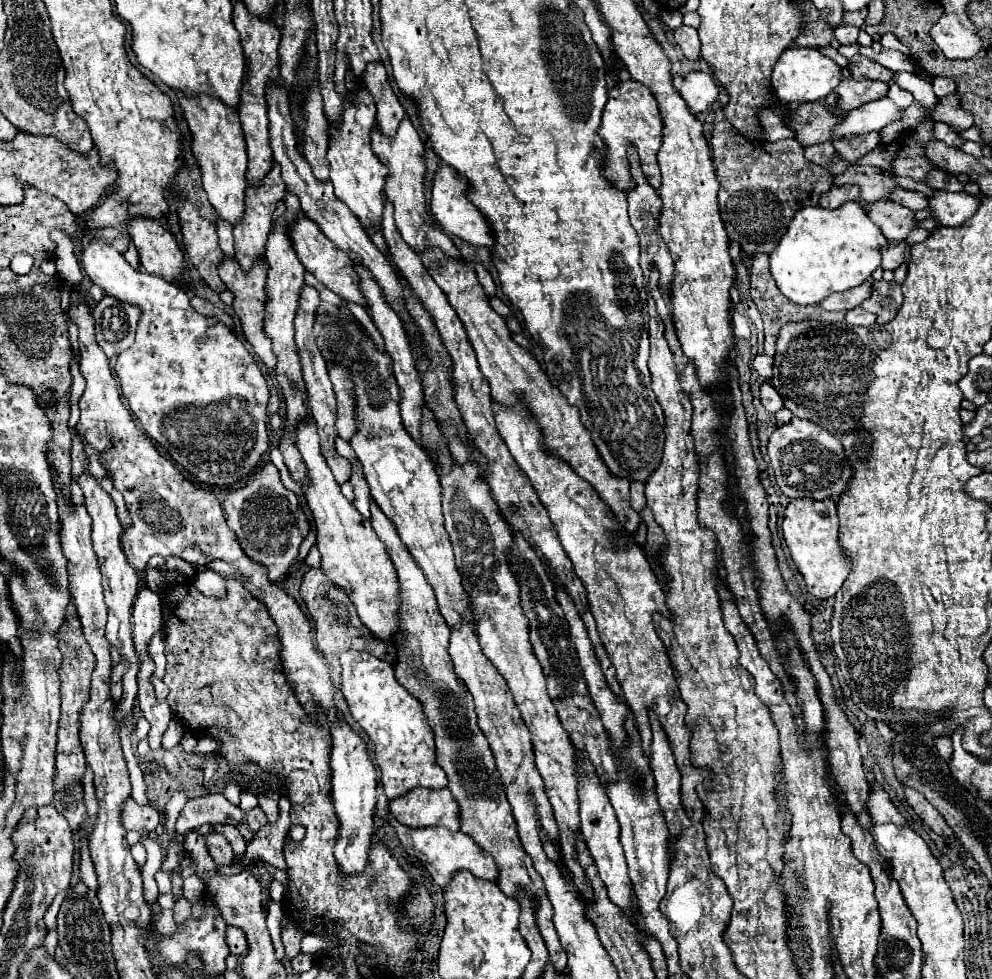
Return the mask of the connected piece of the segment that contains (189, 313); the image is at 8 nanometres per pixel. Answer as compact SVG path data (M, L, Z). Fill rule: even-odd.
M91 235L81 253L81 265L91 281L99 285L105 295L117 299L119 303L129 303L141 309L135 343L131 349L123 351L117 357L115 365L115 375L119 377L121 393L129 401L131 413L143 425L147 435L155 439L167 451L167 455L189 475L211 487L233 489L255 471L269 449L269 389L253 355L219 319L199 315L189 305L189 297L181 287L167 283L157 275L135 271L129 263L125 263L119 251L107 247L107 243L93 241Z

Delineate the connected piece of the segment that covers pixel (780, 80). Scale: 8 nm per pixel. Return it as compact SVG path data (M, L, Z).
M789 47L787 51L781 53L771 73L773 95L775 99L787 105L825 99L831 93L831 89L839 85L839 81L841 81L841 67L813 47Z

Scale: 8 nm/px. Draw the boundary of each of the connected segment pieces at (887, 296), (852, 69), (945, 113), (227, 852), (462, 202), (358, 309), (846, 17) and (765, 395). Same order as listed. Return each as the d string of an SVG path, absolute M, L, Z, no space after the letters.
M871 281L871 297L861 303L863 311L877 317L877 323L891 321L901 307L901 285L895 281Z
M861 59L859 63L849 63L849 73L853 79L877 79L883 83L891 81L891 71L871 59Z
M953 91L947 97L941 97L937 101L937 107L931 111L933 121L943 121L943 123L951 125L955 131L971 127L973 119L971 119L971 115L967 115L967 111L961 109L959 99L961 99L959 91Z
M211 833L205 837L207 839L207 847L211 851L211 857L217 865L231 865L235 859L233 859L233 853L231 853L231 845L229 841L219 835L219 833Z
M441 165L435 171L433 177L433 187L431 187L431 213L435 217L435 221L447 231L453 233L455 237L471 243L471 245L485 245L485 247L493 247L493 235L491 229L487 225L487 221L483 219L483 215L469 203L469 199L465 197L465 179L459 177L459 173L453 167Z
M347 302L346 304L347 308L350 310L350 312L354 315L356 319L363 325L363 328L365 328L366 332L369 334L369 336L373 339L374 343L376 344L377 348L381 352L386 352L385 349L385 343L384 340L379 333L379 331L376 329L374 323L368 316L367 312L363 307L360 305L357 305L355 303Z
M859 9L859 11L845 11L845 13L843 13L843 23L861 27L861 25L865 23L865 17L867 17L867 9Z
M765 381L765 383L761 385L761 403L763 403L763 407L765 407L769 413L775 413L775 411L779 411L779 409L783 407L783 399L781 399L781 395L775 391L775 387L771 385L771 381Z

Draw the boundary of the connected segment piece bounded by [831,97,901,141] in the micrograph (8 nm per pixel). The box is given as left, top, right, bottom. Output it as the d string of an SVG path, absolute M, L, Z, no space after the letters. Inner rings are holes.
M889 97L865 103L853 111L849 111L847 117L833 127L831 141L839 141L849 135L865 135L871 131L881 131L885 125L897 121L899 117L901 117L901 113Z

